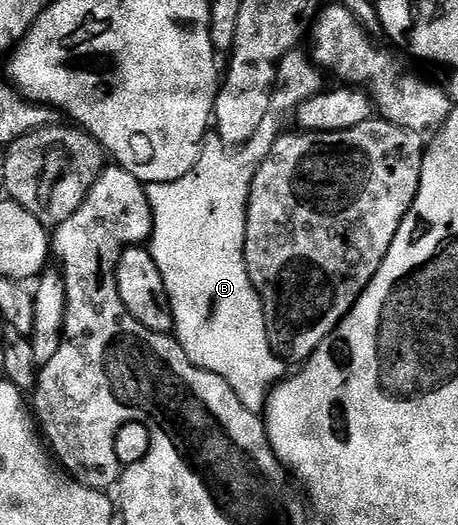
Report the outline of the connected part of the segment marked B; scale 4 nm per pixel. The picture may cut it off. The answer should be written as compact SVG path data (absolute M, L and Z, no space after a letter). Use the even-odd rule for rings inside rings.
M300 49L291 51L279 60L280 84L273 90L272 108L266 113L266 121L258 125L258 133L254 133L250 141L241 143L238 149L233 149L219 135L209 134L200 148L198 165L194 165L194 169L186 177L169 183L149 183L146 187L152 210L150 250L154 265L158 265L158 273L162 273L162 281L170 297L174 338L180 342L186 357L190 357L194 365L222 377L222 381L226 381L226 385L230 385L230 389L238 393L238 401L242 401L242 405L246 405L246 409L250 409L250 413L255 415L260 415L268 406L268 395L272 388L285 378L286 363L274 353L270 345L266 333L264 306L246 269L244 242L248 198L262 161L266 161L274 141L285 130L284 118L287 115L289 118L296 108L301 107L310 97L321 94L322 72L311 58L302 52Z

